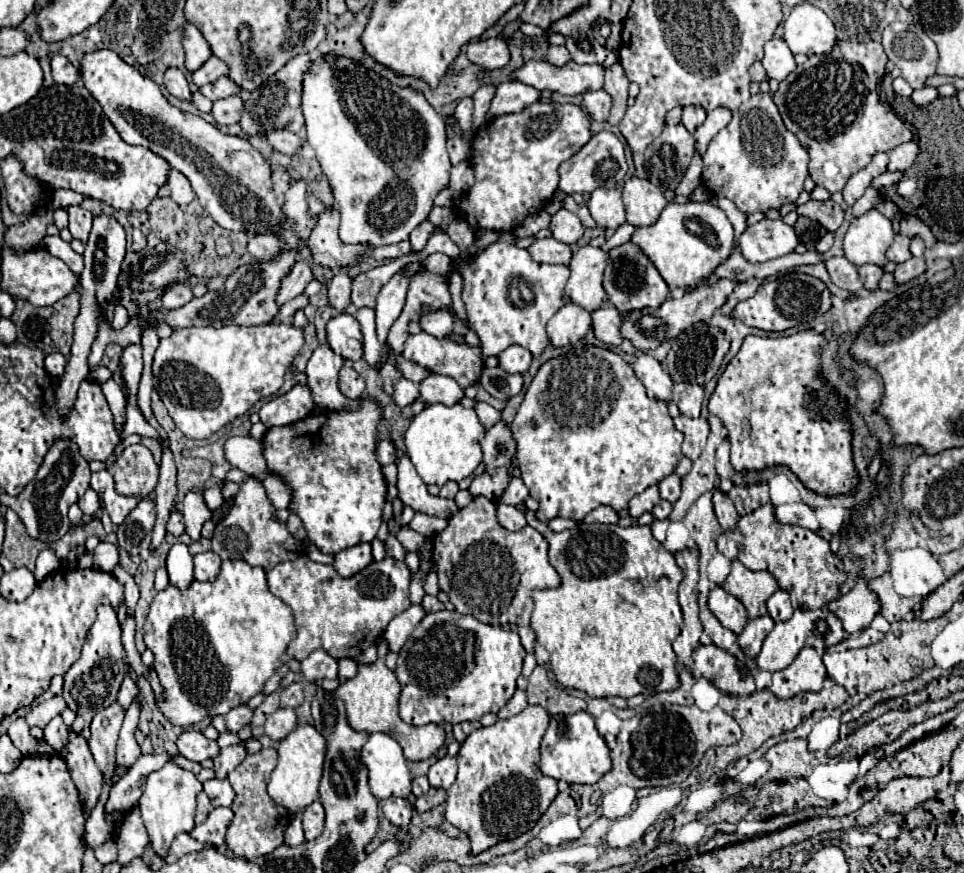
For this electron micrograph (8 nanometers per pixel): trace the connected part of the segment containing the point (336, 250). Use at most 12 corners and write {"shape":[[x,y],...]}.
{"shape":[[326,210],[308,238],[314,262],[344,268],[370,250],[338,238],[340,214]]}

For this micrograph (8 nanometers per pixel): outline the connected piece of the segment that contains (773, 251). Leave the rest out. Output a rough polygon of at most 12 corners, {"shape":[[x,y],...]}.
{"shape":[[762,220],[738,238],[748,262],[794,252],[798,238],[782,220]]}

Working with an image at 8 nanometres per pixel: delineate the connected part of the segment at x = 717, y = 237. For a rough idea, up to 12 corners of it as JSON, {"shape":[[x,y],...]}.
{"shape":[[668,202],[630,242],[668,286],[696,286],[734,248],[710,202]]}

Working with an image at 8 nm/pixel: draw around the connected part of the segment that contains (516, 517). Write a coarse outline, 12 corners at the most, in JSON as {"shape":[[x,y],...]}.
{"shape":[[498,502],[498,522],[506,530],[526,526],[516,506]]}

